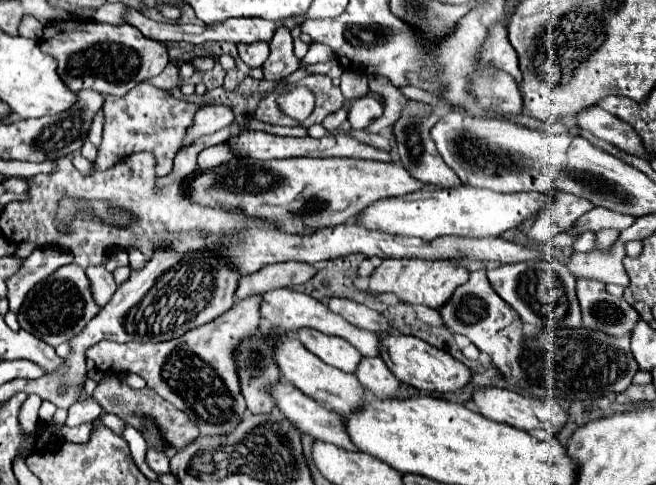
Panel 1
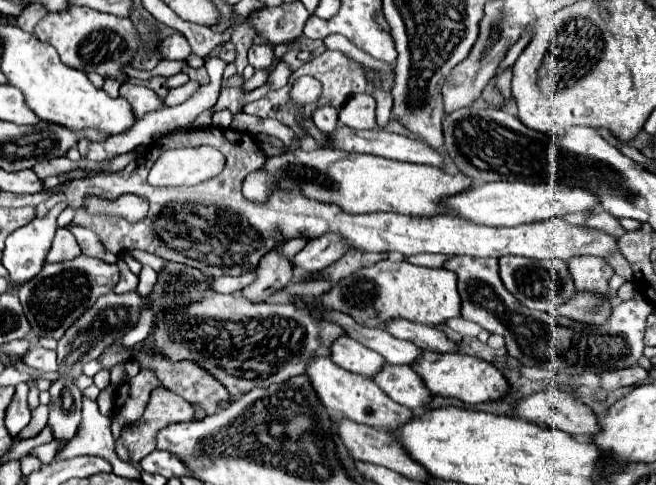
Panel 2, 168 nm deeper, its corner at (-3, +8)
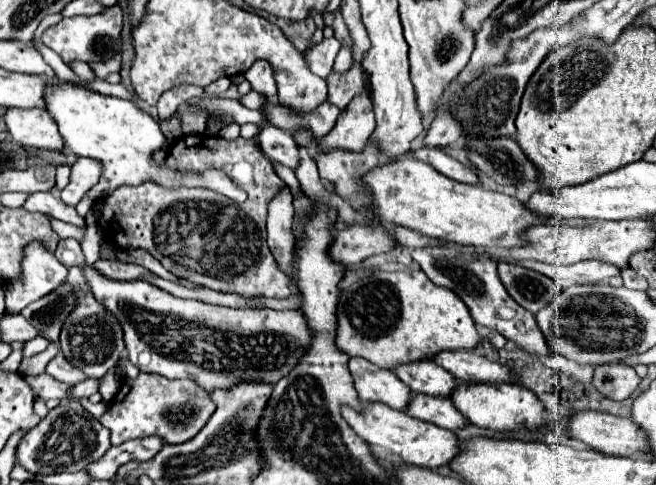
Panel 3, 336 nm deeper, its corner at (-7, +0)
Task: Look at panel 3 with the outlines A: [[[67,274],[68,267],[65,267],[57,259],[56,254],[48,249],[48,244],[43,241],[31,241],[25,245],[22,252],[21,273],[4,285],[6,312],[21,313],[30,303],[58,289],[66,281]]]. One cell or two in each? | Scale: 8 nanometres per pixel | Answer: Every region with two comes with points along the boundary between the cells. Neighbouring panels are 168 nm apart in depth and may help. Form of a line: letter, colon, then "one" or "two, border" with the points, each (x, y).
A: one

